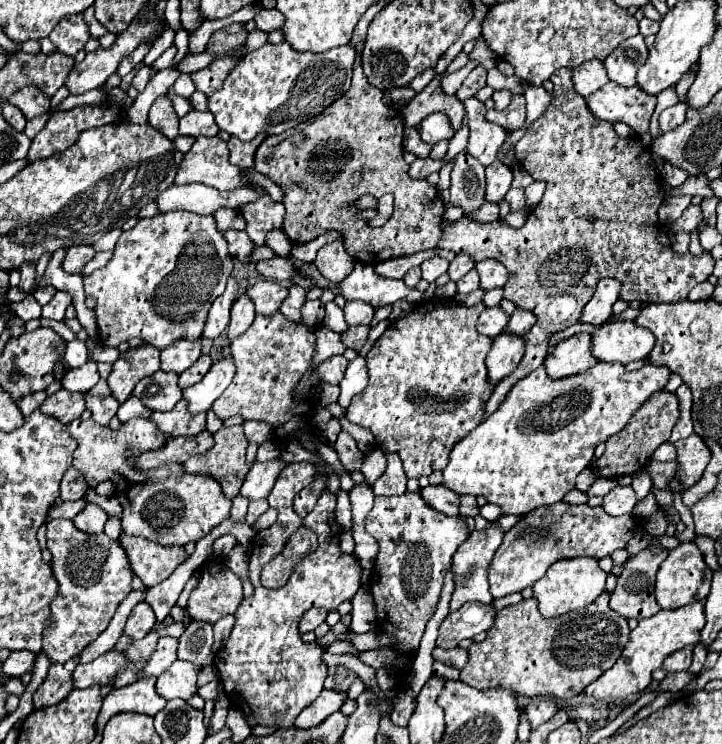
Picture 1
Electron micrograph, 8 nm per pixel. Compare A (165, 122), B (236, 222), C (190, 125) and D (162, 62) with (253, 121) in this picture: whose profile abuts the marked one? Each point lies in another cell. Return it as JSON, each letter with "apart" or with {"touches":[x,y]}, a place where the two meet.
{"A":"apart","B":"apart","C":{"touches":[214,119]},"D":"apart"}

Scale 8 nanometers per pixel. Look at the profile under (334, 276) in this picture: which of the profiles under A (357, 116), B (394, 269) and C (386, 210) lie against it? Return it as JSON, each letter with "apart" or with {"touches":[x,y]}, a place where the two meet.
{"A":{"touches":[347,251]},"B":"apart","C":"apart"}

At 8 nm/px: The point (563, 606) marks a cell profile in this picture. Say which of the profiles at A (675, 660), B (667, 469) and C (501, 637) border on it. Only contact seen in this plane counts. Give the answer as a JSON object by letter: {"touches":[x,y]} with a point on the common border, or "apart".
{"A":"apart","B":"apart","C":{"touches":[563,613]}}

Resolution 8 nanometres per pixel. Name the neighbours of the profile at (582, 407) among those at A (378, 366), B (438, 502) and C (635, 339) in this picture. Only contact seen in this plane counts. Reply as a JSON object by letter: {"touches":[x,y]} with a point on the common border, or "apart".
{"A":{"touches":[458,442]},"B":{"touches":[451,489]},"C":{"touches":[611,362]}}

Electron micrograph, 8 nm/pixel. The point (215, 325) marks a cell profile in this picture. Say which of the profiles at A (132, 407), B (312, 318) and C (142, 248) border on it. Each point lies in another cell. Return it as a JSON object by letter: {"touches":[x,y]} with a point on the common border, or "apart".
{"A":"apart","B":"apart","C":{"touches":[212,304]}}

